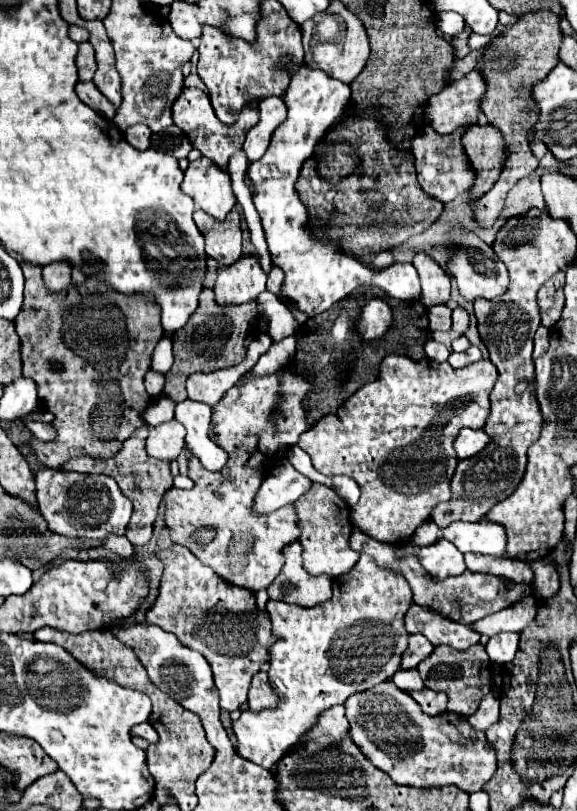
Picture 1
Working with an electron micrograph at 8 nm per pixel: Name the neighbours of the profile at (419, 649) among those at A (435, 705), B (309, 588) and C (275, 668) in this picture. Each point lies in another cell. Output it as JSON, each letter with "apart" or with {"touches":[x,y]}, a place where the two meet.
{"A":"apart","B":"apart","C":{"touches":[403,651]}}

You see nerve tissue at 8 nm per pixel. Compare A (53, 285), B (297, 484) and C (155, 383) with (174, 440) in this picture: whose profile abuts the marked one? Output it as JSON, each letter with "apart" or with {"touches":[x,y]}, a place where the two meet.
{"A":"apart","B":"apart","C":"apart"}

